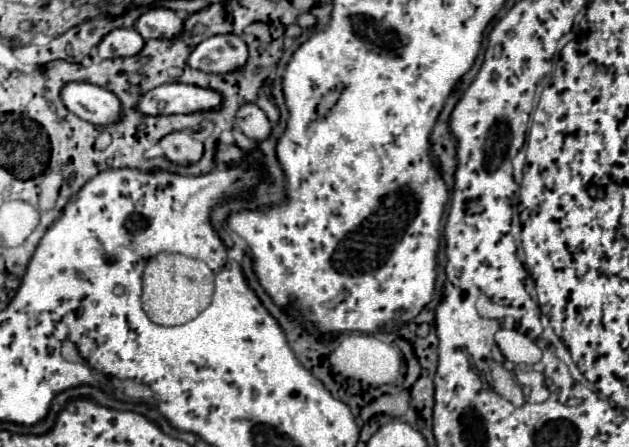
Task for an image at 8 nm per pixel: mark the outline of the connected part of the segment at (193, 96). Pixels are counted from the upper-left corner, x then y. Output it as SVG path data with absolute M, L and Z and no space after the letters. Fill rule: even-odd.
M166 83L160 87L154 87L152 91L144 93L142 99L136 105L136 111L142 115L174 115L174 113L194 113L194 111L206 111L220 103L220 93L212 93L210 89L200 89L196 85L184 85L184 83Z

